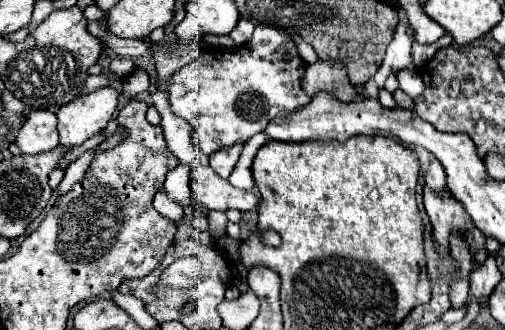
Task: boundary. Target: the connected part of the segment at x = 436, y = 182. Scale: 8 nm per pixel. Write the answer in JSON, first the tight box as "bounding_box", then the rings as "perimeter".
{"bounding_box":[424,161,448,195],"perimeter":[[[432,161],[428,173],[424,175],[424,181],[426,181],[426,187],[430,187],[430,191],[436,191],[436,195],[444,195],[444,193],[448,193],[444,167],[442,167],[438,161]]]}

